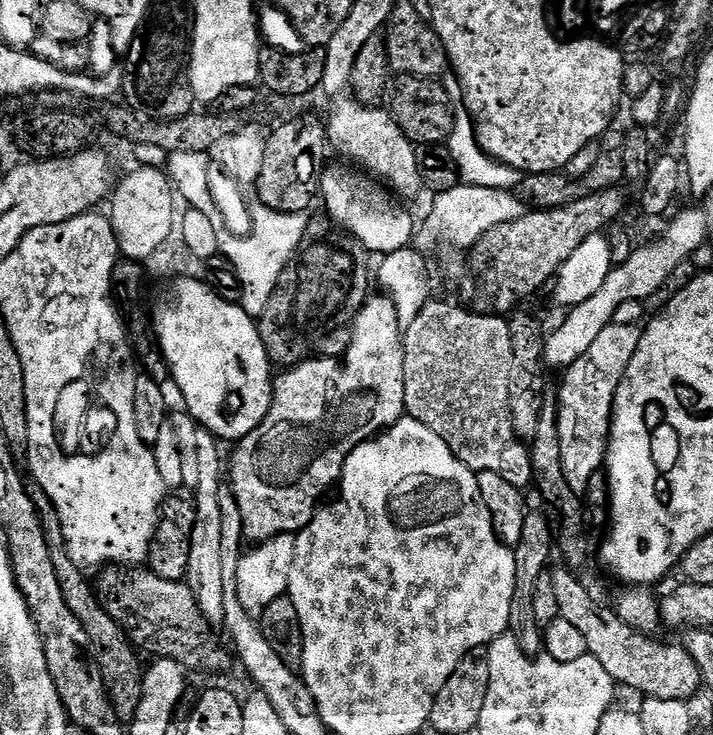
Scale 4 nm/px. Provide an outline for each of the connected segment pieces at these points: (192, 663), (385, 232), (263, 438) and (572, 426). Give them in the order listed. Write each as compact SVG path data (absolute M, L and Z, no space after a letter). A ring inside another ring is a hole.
M108 566L99 573L98 595L100 603L112 615L129 636L140 640L152 640L159 655L171 660L186 662L189 669L205 668L208 672L224 672L231 669L234 658L220 658L220 651L225 648L221 641L212 640L213 625L204 617L194 590L184 580L158 578L148 566Z
M329 167L320 184L322 204L324 200L328 207L327 215L360 241L369 253L387 254L409 247L418 232L417 221L412 221L411 214L402 205L395 204L400 202L394 199L393 193L383 183L355 167L344 167L348 168Z
M373 295L368 303L361 308L359 314L354 318L354 342L350 350L339 358L313 358L305 359L303 362L289 367L287 370L275 377L274 393L272 395L272 408L266 414L266 418L250 434L246 434L235 445L236 453L230 456L230 487L232 493L236 495L238 510L242 510L242 522L244 523L244 535L249 541L263 542L272 540L276 536L290 536L298 534L305 528L311 520L316 517L318 509L321 507L320 499L324 496L324 491L328 487L335 485L344 472L346 458L359 444L364 444L367 440L373 439L377 434L389 429L398 423L405 415L404 395L406 386L404 385L404 332L399 322L398 310L395 302L387 295Z
M610 323L590 350L563 373L564 382L558 389L558 439L566 480L576 493L583 493L583 488L595 478L596 471L605 467L608 436L612 432L612 407L616 404L618 386L626 374L626 366L638 350L641 331L640 324Z

